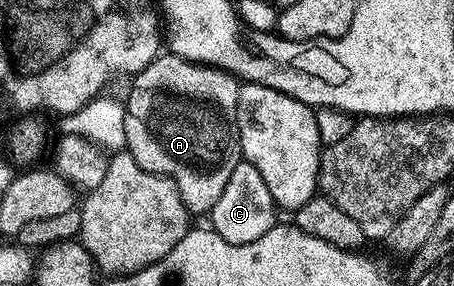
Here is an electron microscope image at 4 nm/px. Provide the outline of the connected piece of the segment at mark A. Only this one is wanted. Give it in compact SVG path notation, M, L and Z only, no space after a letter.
M160 54L137 76L130 93L124 96L124 134L126 148L144 170L173 176L182 201L191 213L208 214L216 206L216 198L224 192L232 170L242 160L238 137L239 77L210 63L194 63L171 54Z

